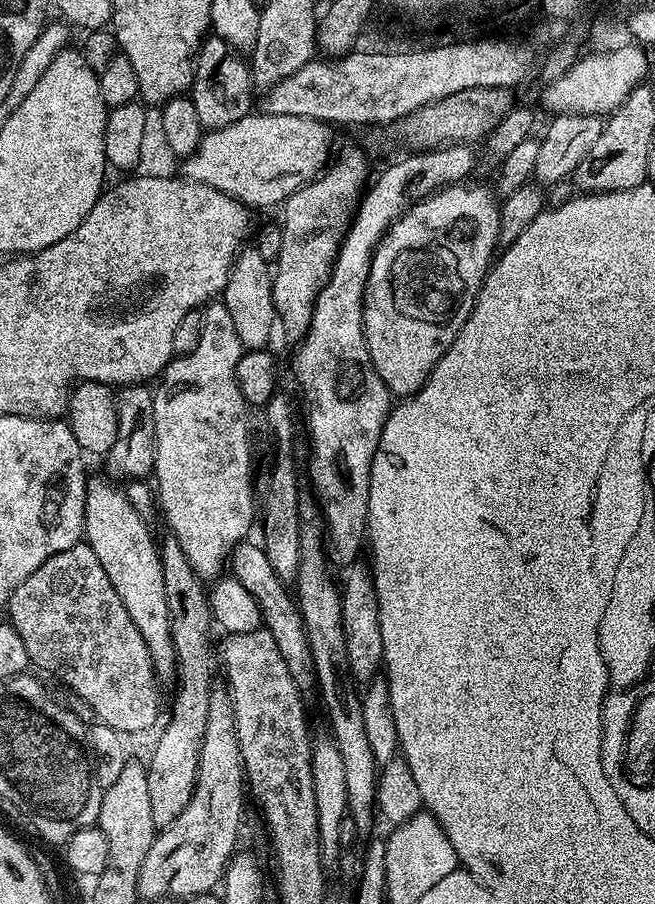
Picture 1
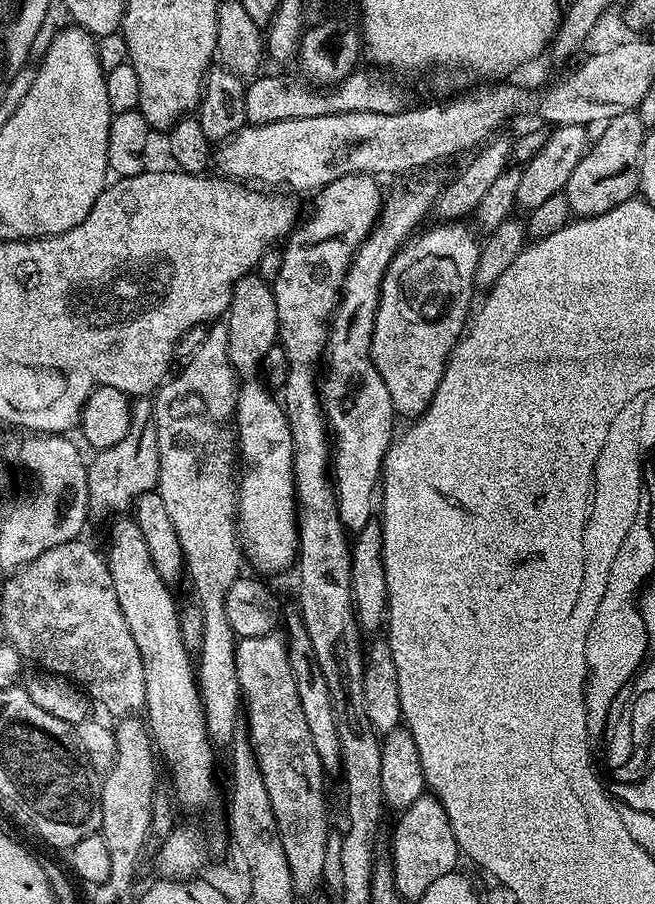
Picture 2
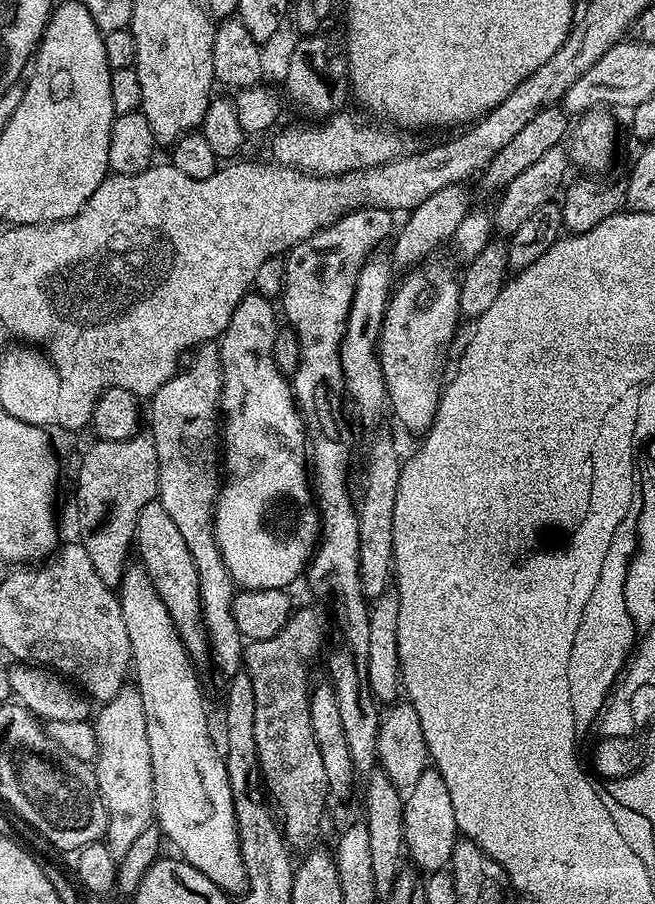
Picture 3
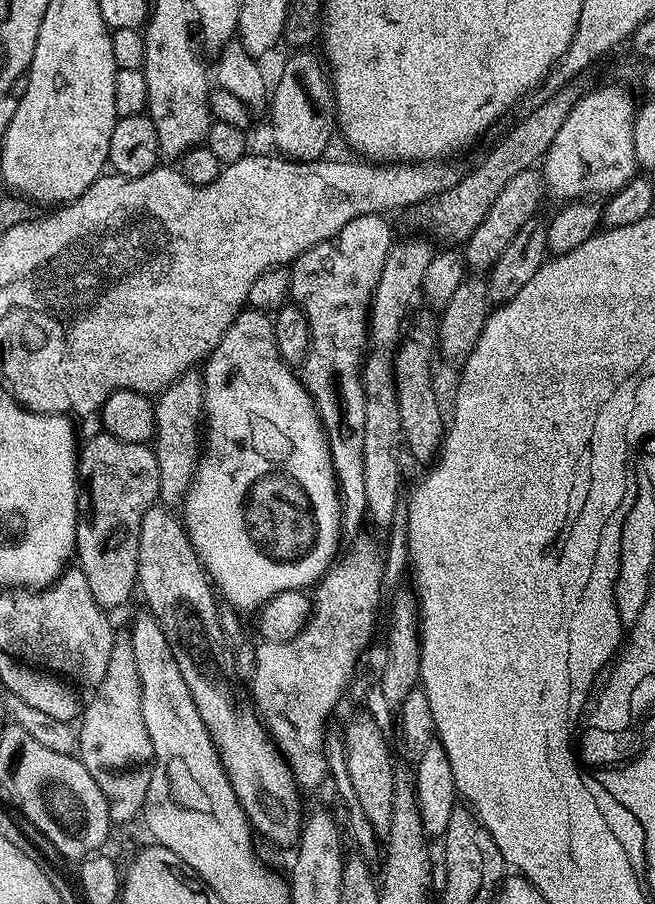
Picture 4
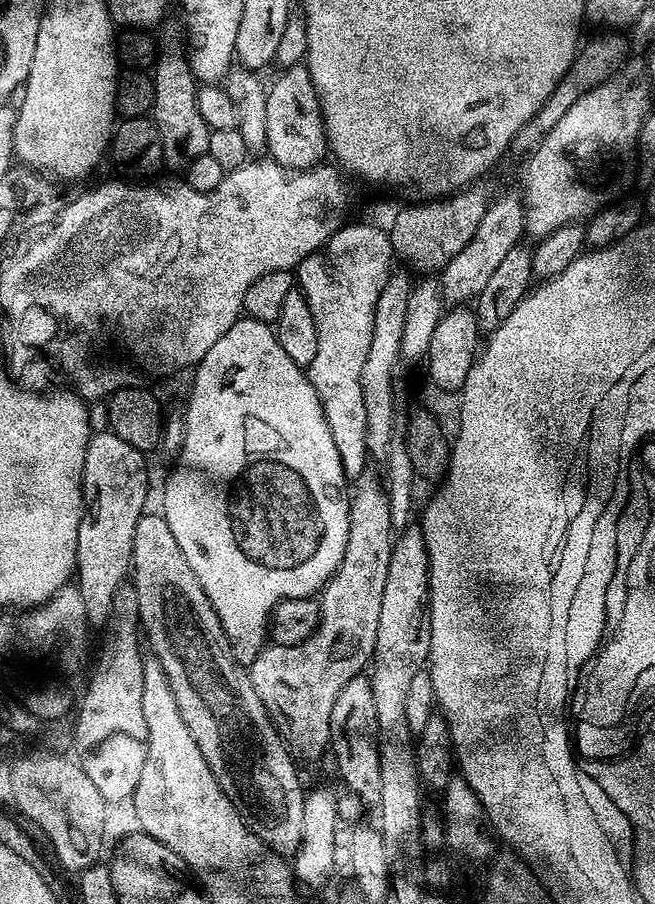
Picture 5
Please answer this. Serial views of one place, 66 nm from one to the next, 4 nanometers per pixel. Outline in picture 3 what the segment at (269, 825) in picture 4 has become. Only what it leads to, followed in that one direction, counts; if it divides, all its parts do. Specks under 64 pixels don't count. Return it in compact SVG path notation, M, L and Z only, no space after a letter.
M159 499L151 500L142 506L142 514L138 514L136 523L135 551L140 551L139 563L150 574L150 582L154 582L154 590L158 590L158 598L170 610L170 618L176 627L176 633L182 638L188 657L194 662L207 661L210 656L208 646L208 630L204 625L204 610L198 590L198 570L194 570L194 558L190 558L190 550L178 531L177 524L166 514Z

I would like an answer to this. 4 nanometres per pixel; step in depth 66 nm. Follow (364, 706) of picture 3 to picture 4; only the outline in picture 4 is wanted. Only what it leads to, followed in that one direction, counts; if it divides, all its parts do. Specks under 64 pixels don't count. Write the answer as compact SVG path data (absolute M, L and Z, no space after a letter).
M383 215L359 216L354 222L346 222L337 236L318 242L310 250L296 257L290 265L291 299L304 312L310 330L310 350L302 366L304 389L316 407L320 424L328 438L328 454L332 459L336 484L340 487L340 527L343 535L355 537L361 531L360 523L366 520L365 475L363 474L363 438L365 431L366 398L361 380L362 357L369 343L369 308L375 293L383 263L394 243L392 228Z

